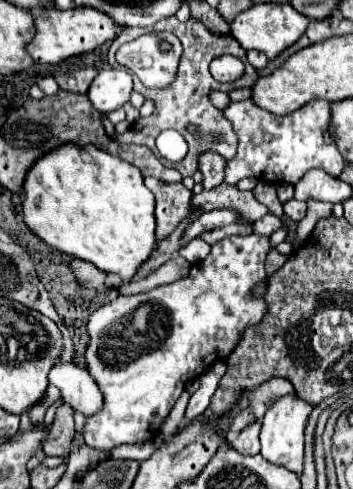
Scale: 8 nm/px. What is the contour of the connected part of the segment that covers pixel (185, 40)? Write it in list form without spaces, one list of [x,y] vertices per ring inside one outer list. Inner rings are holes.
[[[176,17],[161,19],[150,28],[124,28],[122,35],[120,35],[116,41],[112,41],[112,45],[110,45],[110,49],[108,49],[108,63],[110,63],[113,68],[120,67],[119,63],[114,59],[114,53],[116,53],[118,47],[123,43],[128,43],[128,41],[132,41],[148,32],[167,30],[172,31],[172,33],[180,39],[180,43],[182,43],[182,47],[184,47],[184,53],[182,53],[182,59],[180,59],[180,73],[178,73],[178,77],[176,77],[176,81],[174,81],[174,87],[170,87],[170,91],[146,91],[146,87],[142,87],[142,83],[140,83],[138,79],[134,79],[134,91],[138,91],[138,93],[142,93],[144,97],[148,97],[148,99],[154,101],[154,113],[152,113],[148,119],[136,121],[138,125],[130,127],[126,133],[122,133],[122,135],[114,133],[112,139],[116,139],[118,143],[142,143],[142,145],[146,145],[146,147],[156,147],[154,141],[156,141],[158,133],[162,133],[164,129],[174,129],[174,131],[178,131],[178,133],[186,139],[186,143],[188,143],[188,155],[186,155],[186,159],[184,159],[182,163],[170,163],[170,161],[166,161],[166,159],[164,159],[164,163],[166,163],[168,167],[178,169],[184,177],[190,177],[190,175],[194,175],[194,171],[196,171],[196,167],[198,167],[198,157],[200,157],[204,151],[222,151],[222,157],[224,157],[226,161],[236,155],[238,137],[234,135],[234,129],[232,129],[230,121],[224,117],[224,113],[220,113],[220,111],[210,103],[210,93],[212,93],[212,91],[230,93],[230,91],[234,91],[232,85],[238,85],[238,89],[240,89],[240,87],[252,87],[254,81],[258,79],[258,71],[254,71],[254,67],[246,61],[246,51],[242,51],[242,47],[238,47],[238,41],[236,41],[232,35],[214,35],[214,33],[210,33],[200,21],[196,21],[196,19],[188,19],[186,23],[180,23]],[[224,53],[242,59],[244,65],[246,65],[244,77],[238,79],[236,83],[230,83],[230,85],[228,85],[228,83],[218,83],[218,81],[210,75],[210,69],[208,69],[210,61],[216,59],[218,55],[224,55]],[[188,125],[198,125],[202,133],[214,133],[214,131],[216,131],[216,133],[224,133],[224,135],[226,135],[226,141],[224,141],[224,143],[202,143],[200,139],[196,139],[196,135],[192,135],[192,133],[188,131]]]

